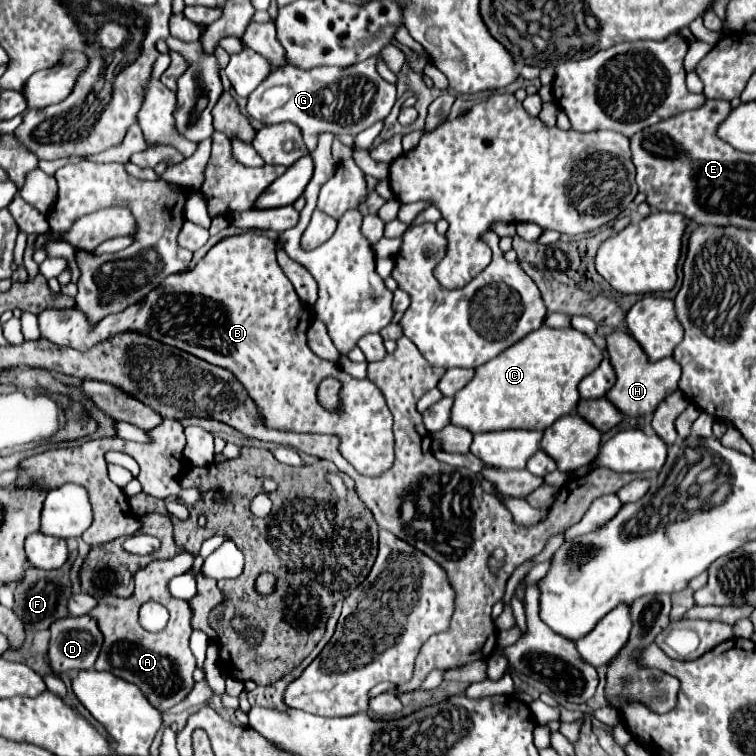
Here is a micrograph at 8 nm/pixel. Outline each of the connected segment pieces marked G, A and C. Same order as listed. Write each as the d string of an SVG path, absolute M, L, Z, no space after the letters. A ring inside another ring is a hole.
M368 60L348 68L318 66L302 70L294 66L274 68L268 78L248 96L248 114L262 124L292 122L302 134L308 150L316 148L318 134L352 134L370 128L374 122L384 120L396 102L396 86L386 82L376 70L368 70Z
M178 554L168 560L154 560L146 568L138 570L133 576L134 594L130 598L102 596L98 604L88 612L96 622L104 636L104 644L100 656L94 664L96 670L112 672L132 684L136 684L148 702L160 712L176 706L186 698L190 688L194 686L192 672L196 670L196 658L190 650L190 634L192 634L192 610L190 604L178 598L172 598L168 592L168 580L186 572L192 566L192 554ZM154 600L168 608L170 620L162 632L146 632L138 624L138 610L144 602Z
M540 328L516 342L504 354L476 368L474 378L456 392L450 422L476 432L538 430L544 432L558 418L572 414L580 400L578 382L602 360L602 350L574 328Z

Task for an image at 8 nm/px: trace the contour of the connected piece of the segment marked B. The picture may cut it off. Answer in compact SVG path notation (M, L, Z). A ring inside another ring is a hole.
M246 232L240 236L224 238L218 242L192 270L172 274L164 278L142 302L128 306L118 314L102 318L98 324L92 324L82 310L72 308L44 308L38 314L40 332L44 338L52 340L58 346L70 346L76 350L92 348L96 342L106 340L108 336L136 330L172 344L184 352L190 352L210 364L230 370L246 388L248 396L254 400L264 426L284 432L316 432L330 434L340 438L340 454L364 476L380 476L394 464L394 436L392 436L392 414L388 412L386 398L370 380L356 380L336 364L320 360L306 344L306 330L312 324L310 310L300 302L294 292L292 282L286 278L282 268L276 262L274 242L262 234ZM324 378L340 380L340 412L330 412L318 402L318 386Z

